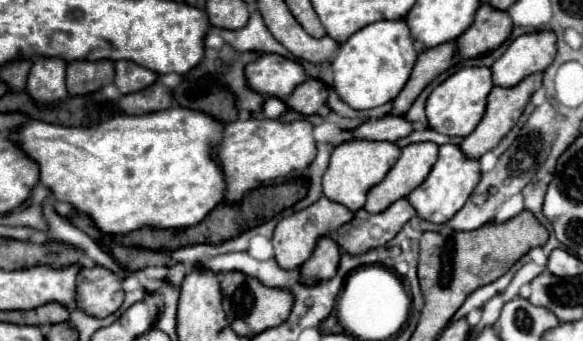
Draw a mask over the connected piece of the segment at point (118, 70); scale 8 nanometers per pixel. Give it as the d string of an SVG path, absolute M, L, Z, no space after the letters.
M117 61L115 63L115 85L121 91L121 95L137 93L149 85L153 85L157 79L157 73L139 67L133 61Z

